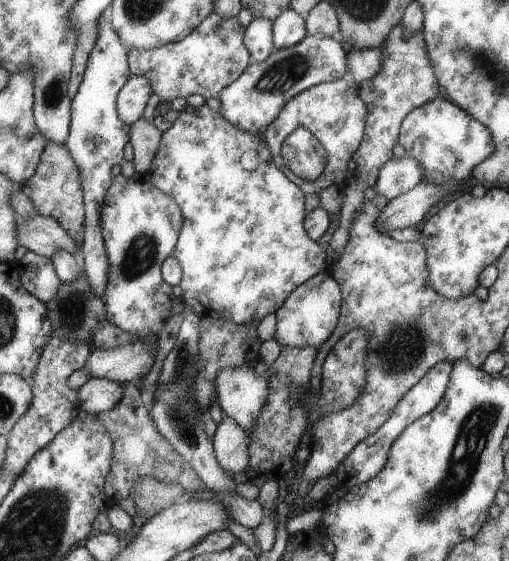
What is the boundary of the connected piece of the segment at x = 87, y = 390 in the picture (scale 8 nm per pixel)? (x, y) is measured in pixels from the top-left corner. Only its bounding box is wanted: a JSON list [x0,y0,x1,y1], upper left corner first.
[78,377,124,412]

